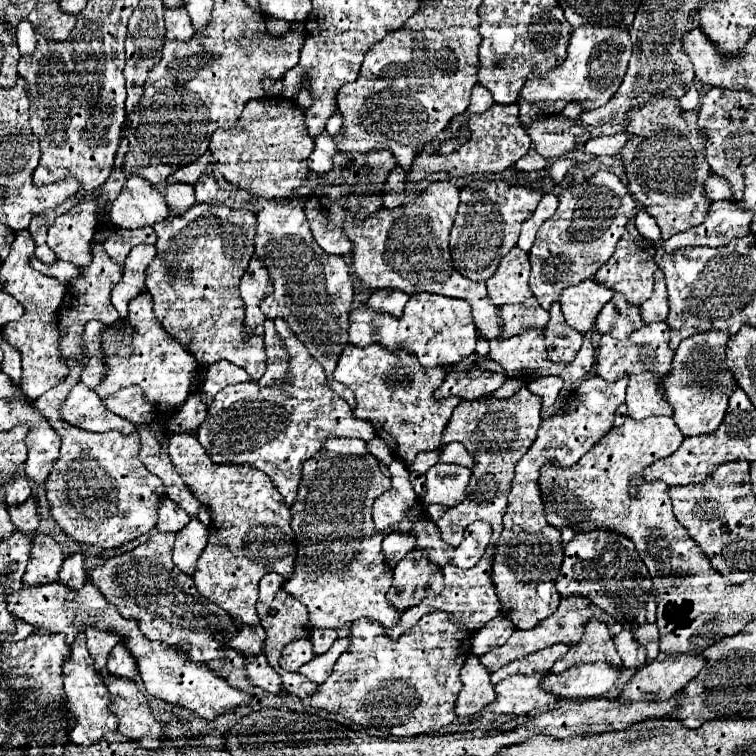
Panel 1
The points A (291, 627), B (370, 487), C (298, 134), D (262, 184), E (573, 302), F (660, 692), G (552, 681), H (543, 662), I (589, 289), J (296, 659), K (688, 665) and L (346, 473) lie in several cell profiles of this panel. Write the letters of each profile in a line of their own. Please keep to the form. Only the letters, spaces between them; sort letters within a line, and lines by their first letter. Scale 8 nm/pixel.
A
B L
C D
E I
F K
G
H
J

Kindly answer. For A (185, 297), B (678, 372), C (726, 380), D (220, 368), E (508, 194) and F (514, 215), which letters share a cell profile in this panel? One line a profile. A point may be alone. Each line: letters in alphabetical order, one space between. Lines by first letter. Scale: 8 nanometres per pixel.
A
B C
D
E F

